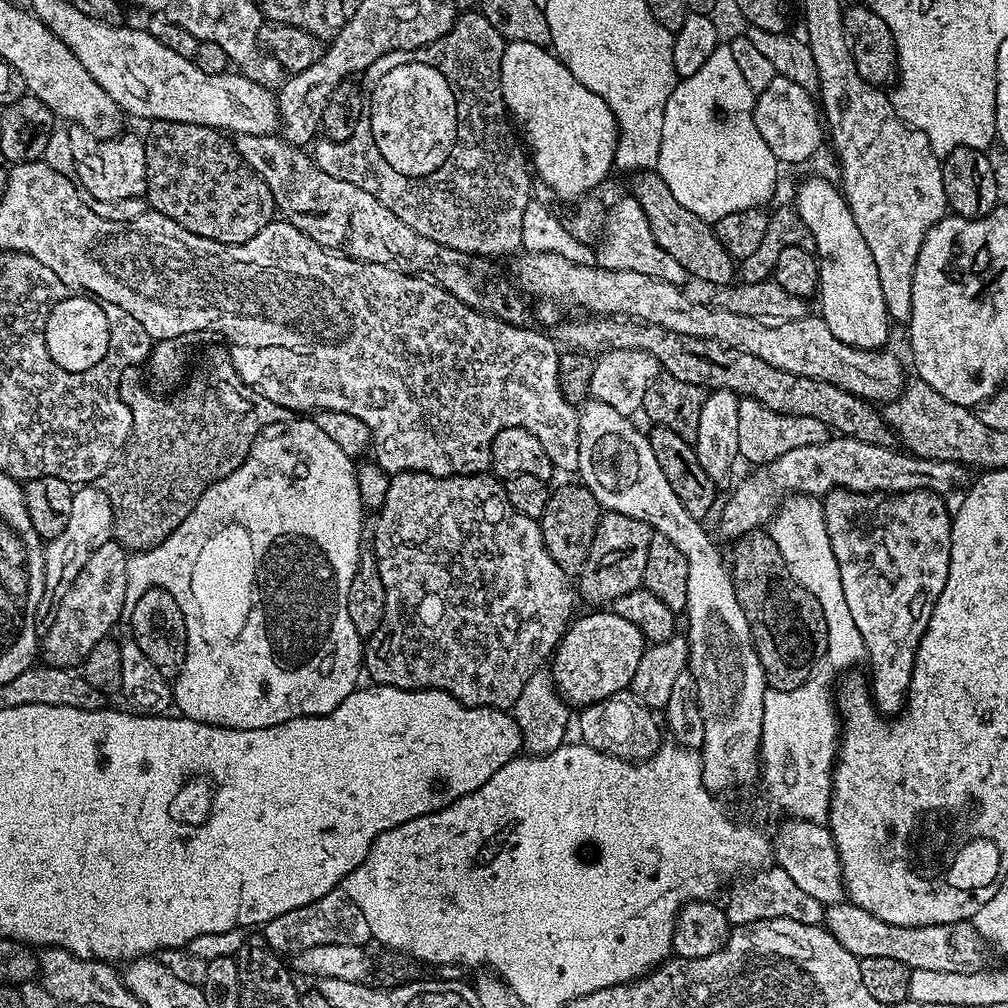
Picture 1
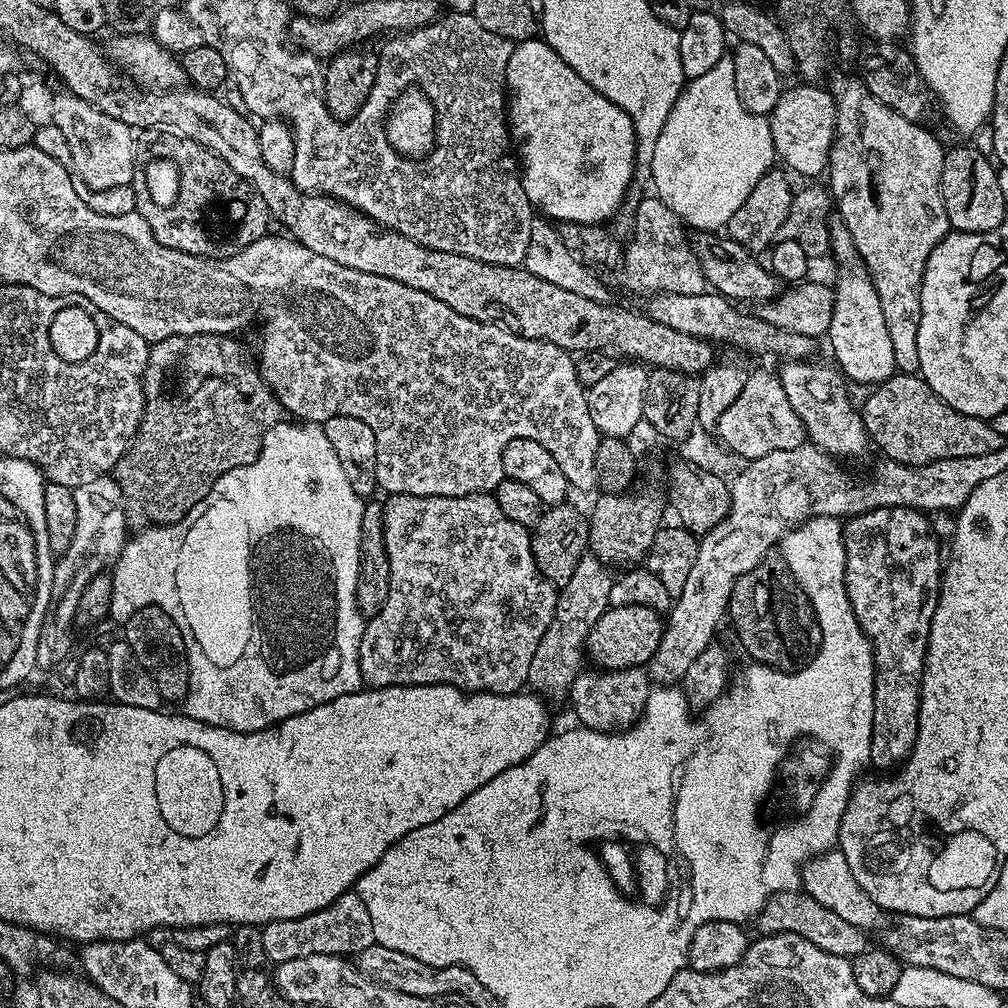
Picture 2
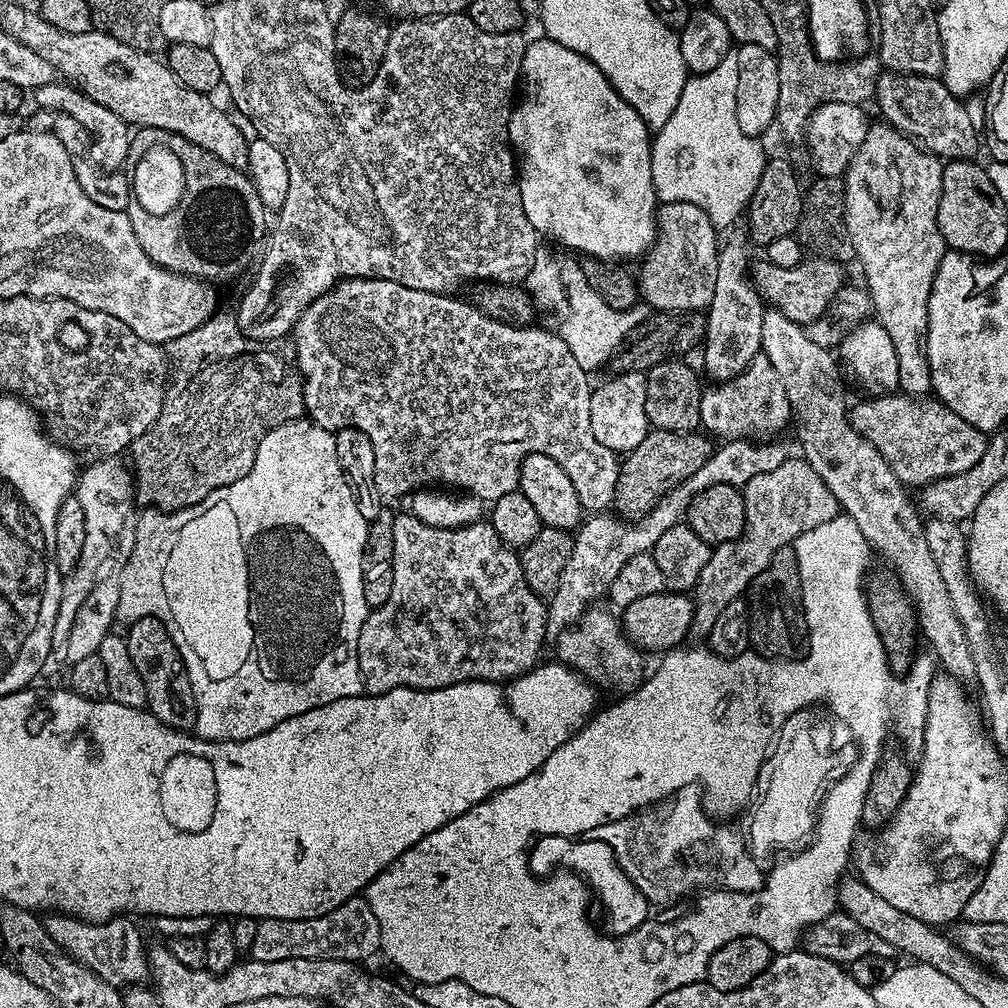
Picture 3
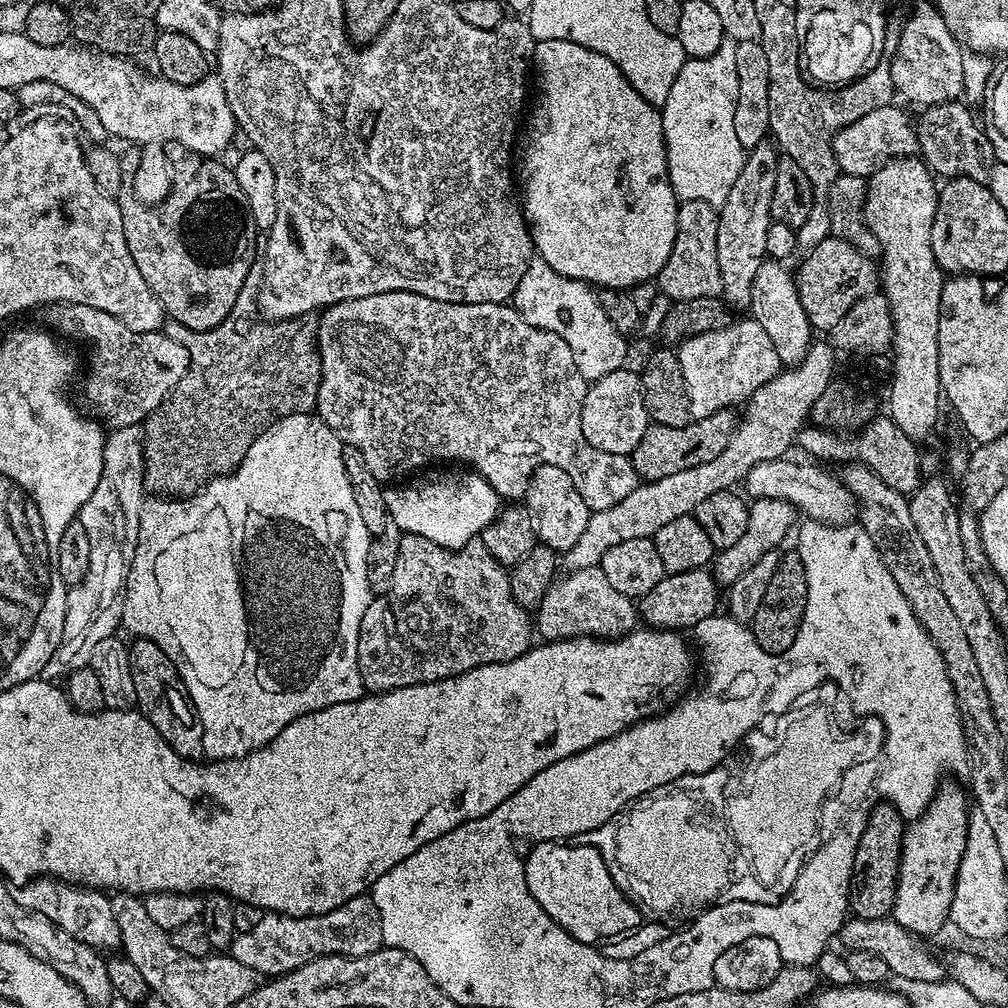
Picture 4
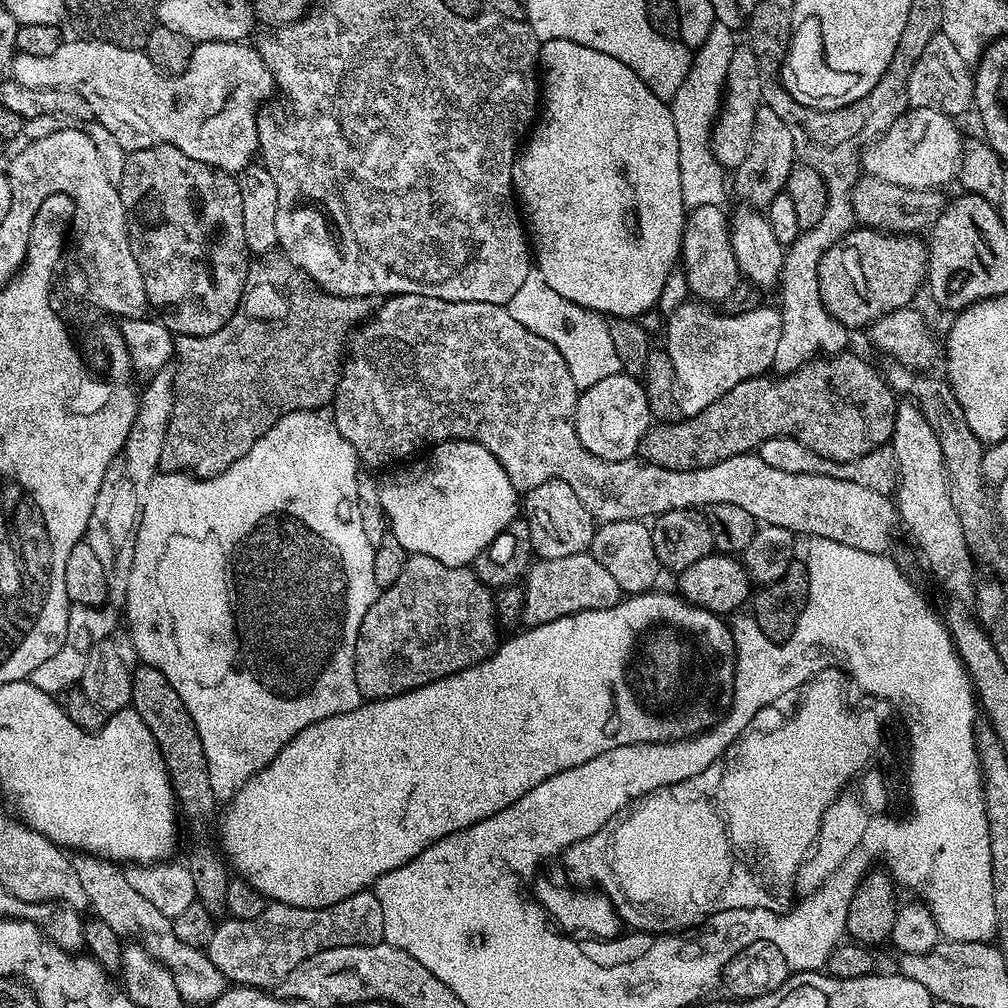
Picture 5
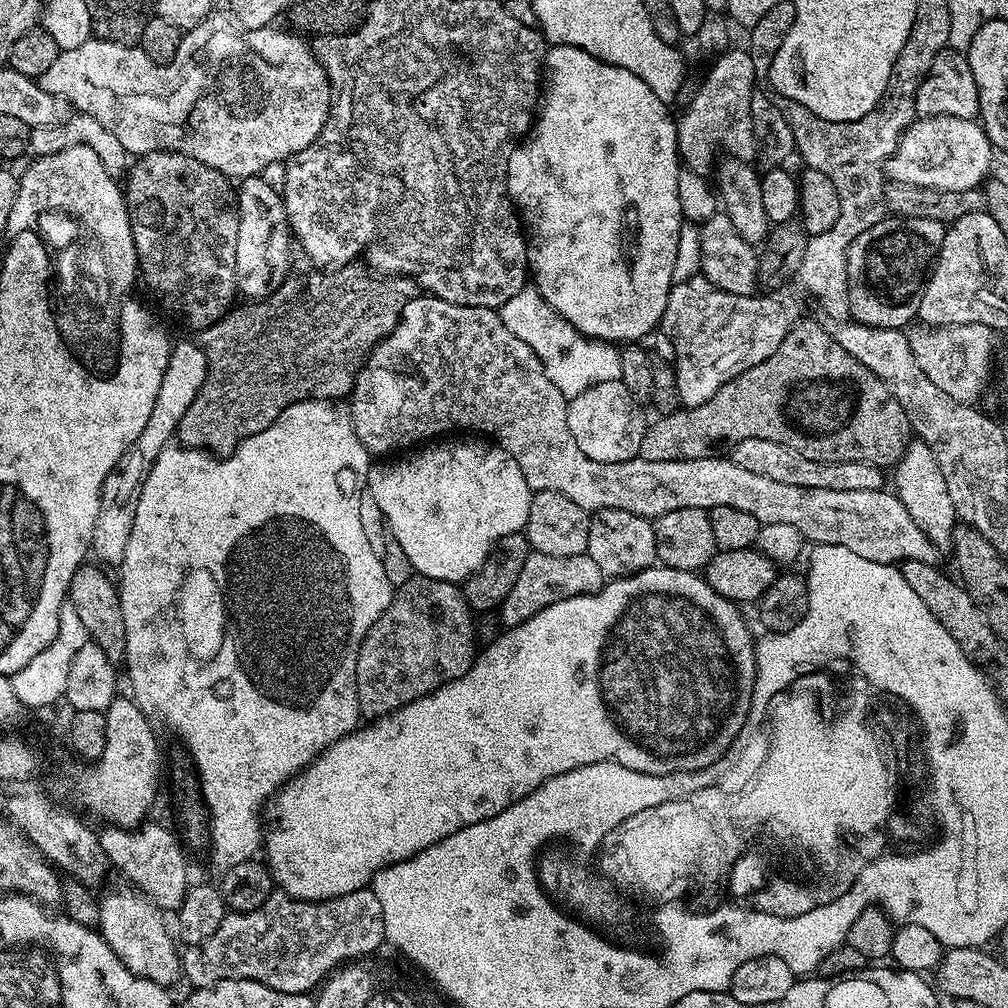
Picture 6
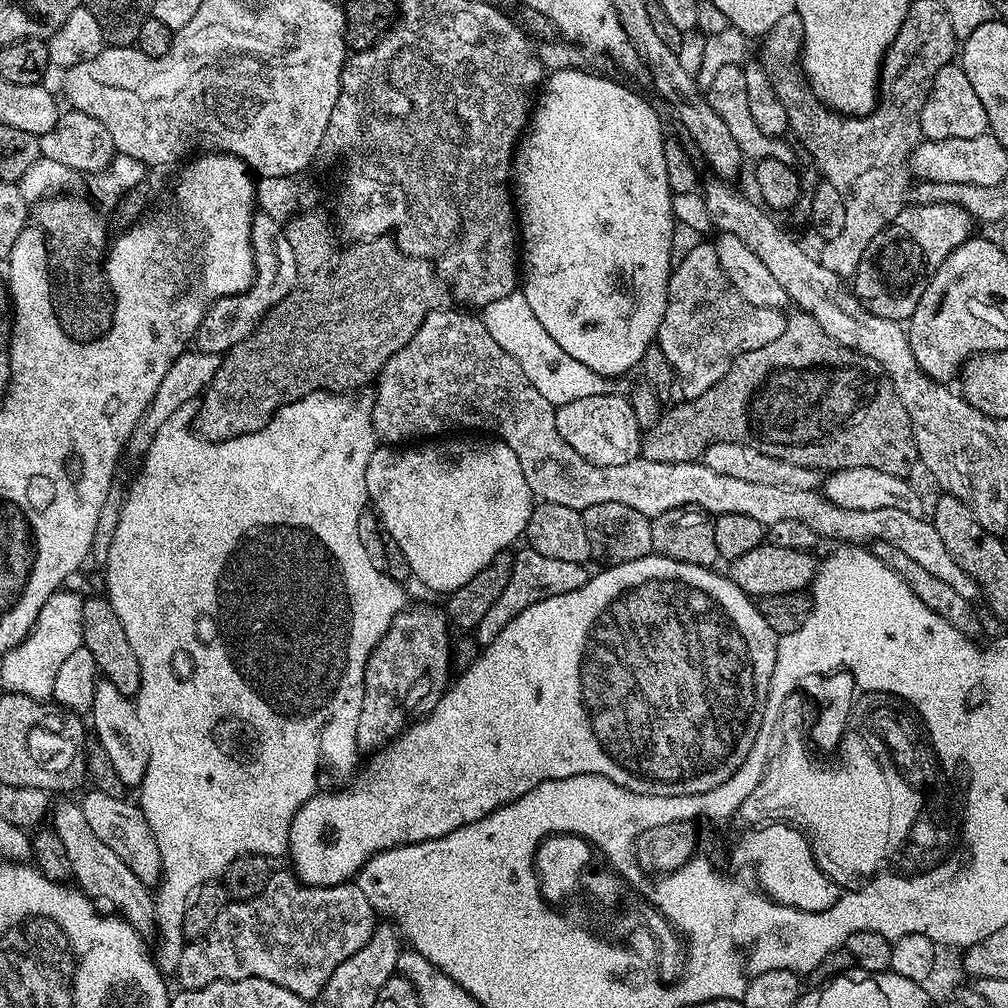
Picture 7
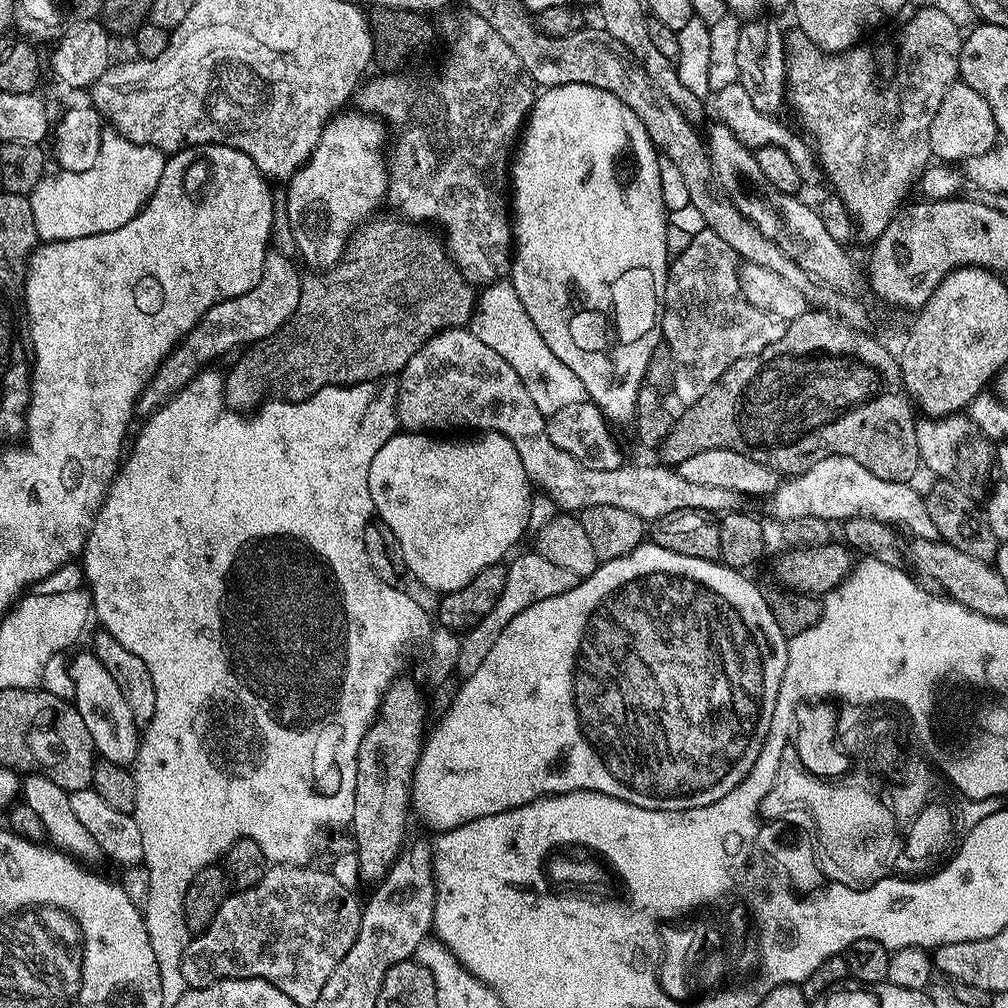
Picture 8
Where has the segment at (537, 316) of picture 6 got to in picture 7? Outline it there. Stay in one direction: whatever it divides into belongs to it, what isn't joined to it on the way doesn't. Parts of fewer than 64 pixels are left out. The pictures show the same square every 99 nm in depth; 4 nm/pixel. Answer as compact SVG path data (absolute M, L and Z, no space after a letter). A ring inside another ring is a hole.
M517 290L482 308L482 319L486 330L490 330L490 338L498 342L504 350L522 366L526 378L554 406L566 402L578 402L578 398L601 395L602 377L599 372L592 372L588 364L578 362L578 358L570 358L550 334L546 334L542 322L534 318L534 310L530 310L530 302L526 302L523 291Z

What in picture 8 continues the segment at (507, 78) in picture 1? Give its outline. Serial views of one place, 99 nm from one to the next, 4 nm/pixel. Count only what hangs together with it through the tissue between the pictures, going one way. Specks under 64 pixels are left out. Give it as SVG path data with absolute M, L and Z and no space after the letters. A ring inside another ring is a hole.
M562 84L553 88L544 88L543 91L533 99L532 110L528 113L528 119L522 129L522 135L518 140L518 147L515 149L514 155L510 160L510 208L514 213L512 222L512 239L514 241L514 255L512 258L512 270L510 273L510 283L512 289L518 294L518 298L522 298L522 306L526 306L526 314L530 314L530 322L534 322L534 326L538 326L538 334L542 334L542 338L546 342L546 346L550 346L550 350L554 350L554 358L558 358L558 362L566 362L566 366L570 366L570 370L574 370L574 374L578 374L578 382L582 382L582 386L586 389L586 396L591 403L602 406L602 411L609 421L624 420L628 416L628 412L632 412L636 408L636 393L644 384L644 371L646 370L646 362L650 362L650 354L654 354L654 346L662 343L662 329L660 327L660 318L662 315L662 293L664 284L668 280L668 265L670 263L670 252L668 256L668 232L670 233L670 216L666 211L662 202L662 178L658 178L658 170L660 169L661 157L658 155L655 146L652 144L650 134L646 130L646 126L642 126L642 122L638 118L638 114L634 114L634 110L630 110L630 106L622 103L612 92L602 90L598 86L586 86L585 84Z

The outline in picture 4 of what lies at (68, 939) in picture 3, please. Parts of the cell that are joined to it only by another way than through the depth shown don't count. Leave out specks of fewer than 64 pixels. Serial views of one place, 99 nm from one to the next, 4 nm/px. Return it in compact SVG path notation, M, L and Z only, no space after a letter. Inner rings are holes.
M33 878L27 884L19 885L14 895L18 906L50 918L50 922L66 930L70 938L97 950L120 948L118 922L114 922L111 901L103 891L85 888L79 884L67 884L65 880L55 878Z

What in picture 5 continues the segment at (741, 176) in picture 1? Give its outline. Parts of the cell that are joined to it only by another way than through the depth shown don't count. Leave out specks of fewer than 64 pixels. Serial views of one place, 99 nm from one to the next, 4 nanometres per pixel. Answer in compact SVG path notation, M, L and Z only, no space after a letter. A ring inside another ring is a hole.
M716 23L703 46L691 53L692 65L686 68L682 86L678 86L678 94L674 94L670 102L674 130L678 130L678 162L682 174L682 198L685 209L688 210L725 203L726 170L716 161L712 153L712 126L720 114L721 104L724 103L726 72L730 70L730 57L738 46L736 36L737 33L730 26Z

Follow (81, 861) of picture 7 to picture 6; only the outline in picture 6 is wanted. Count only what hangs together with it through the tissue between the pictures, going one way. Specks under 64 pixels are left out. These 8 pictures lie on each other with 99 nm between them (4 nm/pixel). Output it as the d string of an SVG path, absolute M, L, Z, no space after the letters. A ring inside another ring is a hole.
M123 887L100 900L98 931L114 954L118 954L126 970L171 989L172 984L181 983L182 980L182 952L170 931L169 921L168 924L164 921L165 913L143 892Z

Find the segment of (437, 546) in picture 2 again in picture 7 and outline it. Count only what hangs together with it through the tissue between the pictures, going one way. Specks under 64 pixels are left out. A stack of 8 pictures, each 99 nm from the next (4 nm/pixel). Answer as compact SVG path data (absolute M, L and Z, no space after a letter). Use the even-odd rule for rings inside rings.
M432 604L405 607L390 622L364 671L362 714L358 714L356 731L356 747L361 753L381 751L405 728L423 720L438 706L454 672L454 636L448 633L448 628L450 621L445 609Z

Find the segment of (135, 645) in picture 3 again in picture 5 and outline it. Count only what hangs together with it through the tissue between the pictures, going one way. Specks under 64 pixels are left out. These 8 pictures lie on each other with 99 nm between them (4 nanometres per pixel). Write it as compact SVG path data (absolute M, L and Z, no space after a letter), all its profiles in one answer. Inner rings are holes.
M140 666L132 672L131 707L136 709L142 722L146 722L150 734L154 734L154 742L158 742L158 750L172 783L172 793L176 795L179 815L189 820L188 828L194 839L206 839L207 820L218 807L218 801L210 786L210 770L202 750L202 738L198 738L194 722L186 706L182 706L182 698L178 698L178 690L174 690L174 686L170 686L170 682L156 668Z

